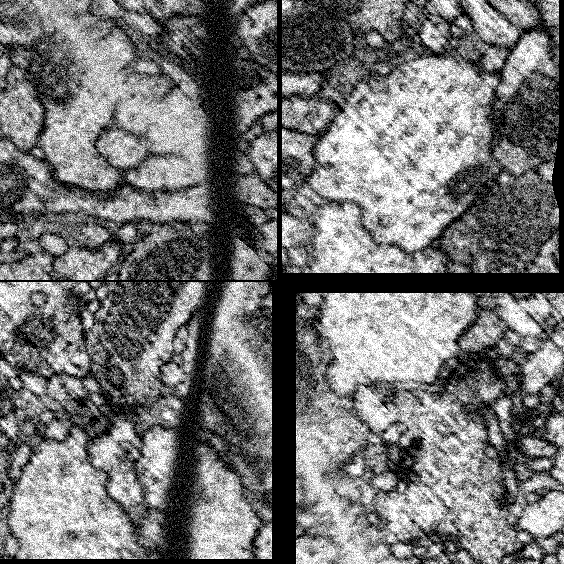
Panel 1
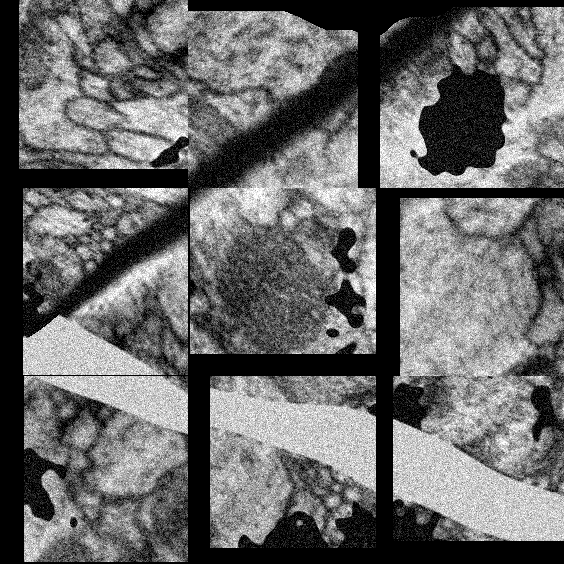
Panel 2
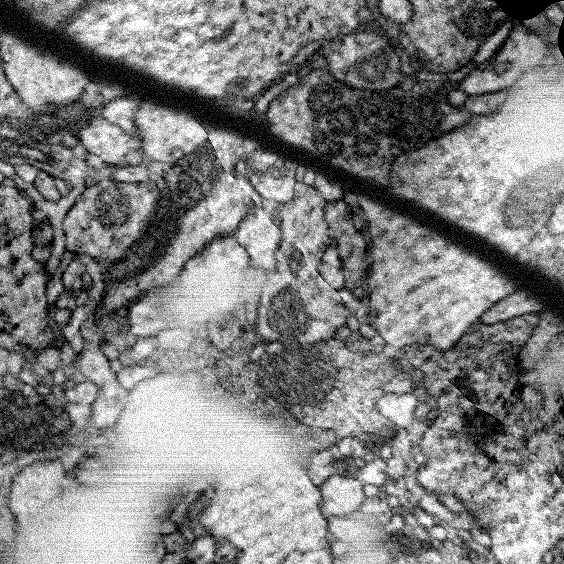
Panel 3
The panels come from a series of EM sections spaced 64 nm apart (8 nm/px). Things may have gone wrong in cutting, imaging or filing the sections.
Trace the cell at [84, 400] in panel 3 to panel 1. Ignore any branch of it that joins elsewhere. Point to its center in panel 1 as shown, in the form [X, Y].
[113, 453]

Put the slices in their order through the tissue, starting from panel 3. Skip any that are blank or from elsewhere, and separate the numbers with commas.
3, 1, 2

